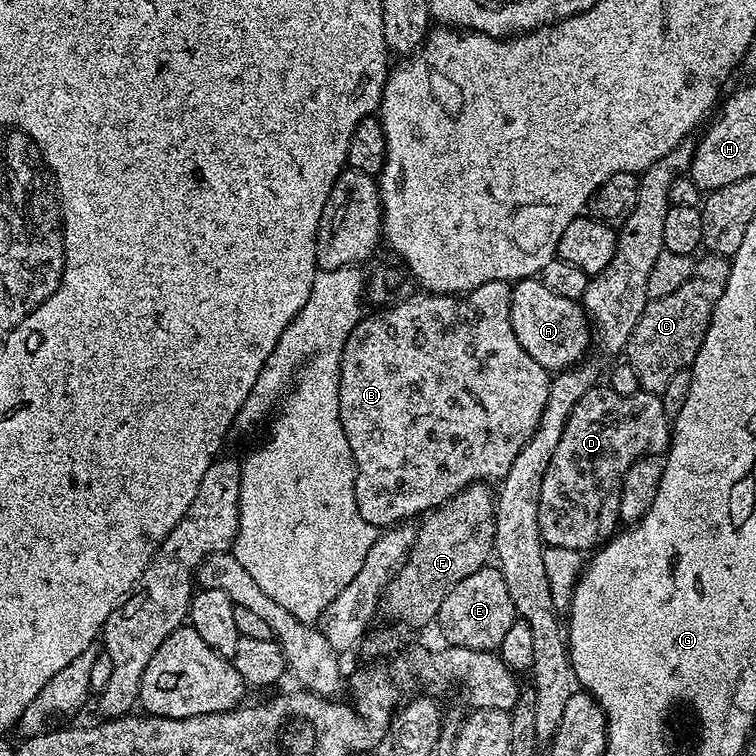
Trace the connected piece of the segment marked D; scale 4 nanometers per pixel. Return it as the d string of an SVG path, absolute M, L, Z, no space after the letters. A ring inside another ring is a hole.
M607 386L586 390L586 394L578 398L574 410L570 410L566 430L562 430L562 440L554 449L550 466L546 466L546 478L542 478L542 494L538 498L541 540L553 548L569 548L581 554L607 544L616 535L621 523L620 495L626 470L630 470L632 463L641 456L667 453L671 441L672 424L659 395L644 391L614 394L614 390Z

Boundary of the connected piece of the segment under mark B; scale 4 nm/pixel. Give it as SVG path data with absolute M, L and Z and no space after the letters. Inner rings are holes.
M509 281L486 282L486 286L478 286L474 290L456 295L429 294L423 290L417 293L417 296L408 296L405 300L398 301L393 308L385 307L383 310L376 310L373 316L365 315L346 338L340 355L338 410L346 442L350 442L350 450L356 463L356 501L362 518L377 526L391 526L423 517L466 486L503 480L506 470L510 470L510 462L514 462L514 458L518 458L518 450L522 450L522 446L530 442L542 418L542 410L546 410L550 373L548 369L538 366L538 362L534 362L534 358L530 358L526 350L522 350L518 334L514 334L514 326L510 322L512 284Z

